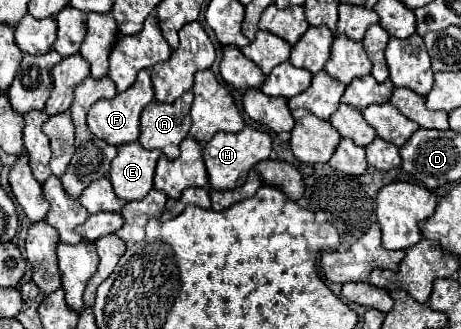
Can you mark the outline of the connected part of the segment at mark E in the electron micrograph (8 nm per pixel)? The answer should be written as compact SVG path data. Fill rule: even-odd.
M137 141L119 145L109 171L115 195L125 201L143 199L153 189L153 173L159 157L161 151L147 151Z

